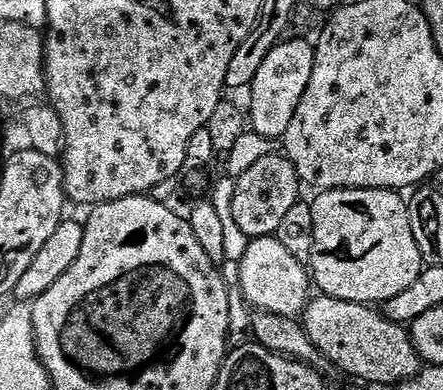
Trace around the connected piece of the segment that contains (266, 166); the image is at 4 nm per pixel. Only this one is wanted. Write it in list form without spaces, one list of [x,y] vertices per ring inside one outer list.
[[[272,153],[269,157],[261,157],[261,161],[256,161],[235,179],[233,217],[237,225],[251,240],[274,236],[281,229],[281,221],[288,215],[289,209],[301,202],[299,187],[299,174],[286,154]]]

